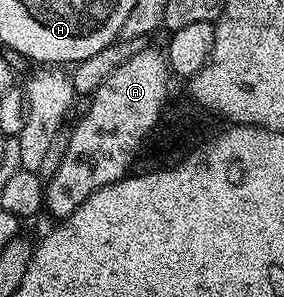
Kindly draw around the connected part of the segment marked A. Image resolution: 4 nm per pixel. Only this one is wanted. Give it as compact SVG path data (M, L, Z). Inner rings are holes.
M147 45L140 53L128 57L120 69L116 69L89 96L90 108L82 115L82 120L74 127L58 168L51 179L45 180L45 210L55 215L55 220L67 219L77 207L84 205L92 193L125 179L138 150L143 146L142 132L157 118L163 118L162 106L170 91L172 76L166 60L165 50ZM130 167L130 168L129 168Z

